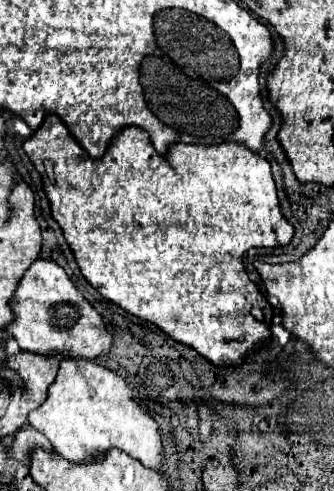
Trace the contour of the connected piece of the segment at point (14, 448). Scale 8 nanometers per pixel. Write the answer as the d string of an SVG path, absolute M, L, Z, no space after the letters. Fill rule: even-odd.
M24 427L20 429L16 435L14 435L14 441L10 445L10 451L12 451L12 459L28 465L30 463L30 453L34 447L42 447L44 451L54 451L52 445L48 443L48 439L36 431L34 427Z

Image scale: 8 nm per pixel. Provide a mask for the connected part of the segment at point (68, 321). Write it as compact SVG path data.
M34 261L22 277L10 305L14 311L14 321L6 329L24 351L88 361L110 353L112 335L106 331L100 313L84 299L66 271L54 261Z

